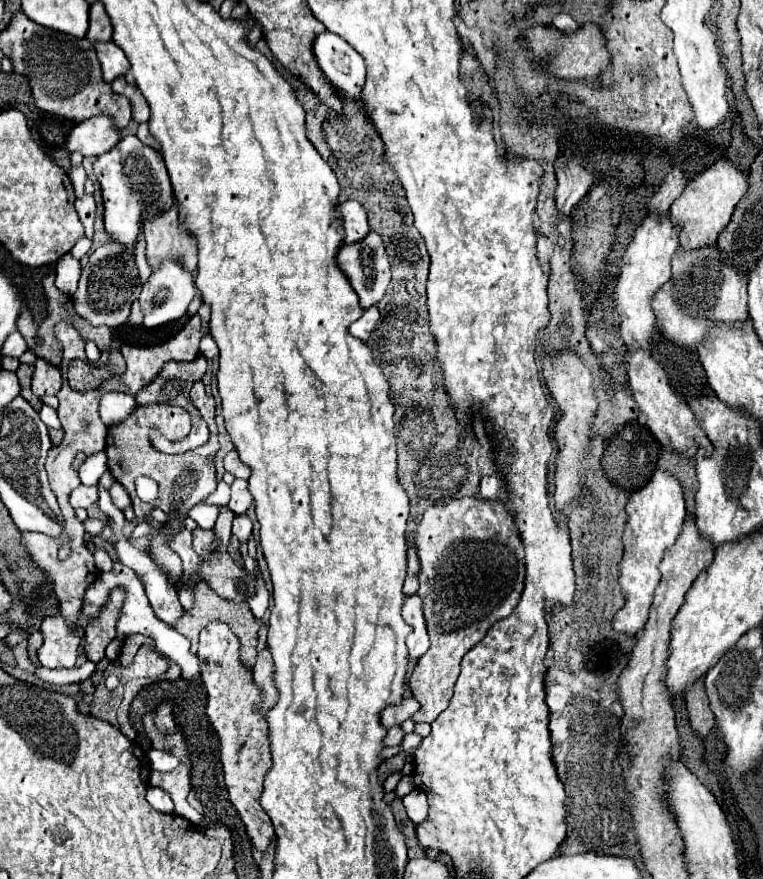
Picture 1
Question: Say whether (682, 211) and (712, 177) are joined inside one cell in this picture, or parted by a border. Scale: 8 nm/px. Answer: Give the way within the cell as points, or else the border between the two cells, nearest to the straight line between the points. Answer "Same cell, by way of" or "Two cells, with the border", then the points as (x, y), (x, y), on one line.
Same cell, by way of (703, 200)

